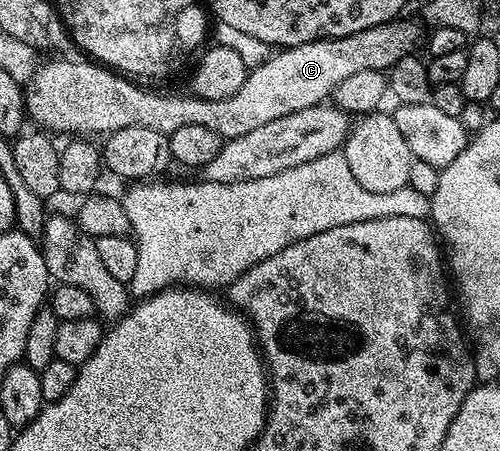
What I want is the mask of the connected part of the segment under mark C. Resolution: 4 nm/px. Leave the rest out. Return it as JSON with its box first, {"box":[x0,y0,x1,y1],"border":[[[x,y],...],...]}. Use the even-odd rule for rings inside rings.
{"box":[25,20,422,139],"border":[[[402,20],[386,21],[382,25],[356,31],[356,35],[328,37],[325,41],[283,48],[270,55],[262,65],[251,68],[244,79],[244,87],[240,87],[240,91],[236,91],[236,95],[228,99],[206,100],[193,95],[169,97],[166,93],[149,93],[146,89],[137,89],[134,86],[137,84],[129,76],[119,75],[115,70],[103,67],[93,60],[50,59],[47,60],[50,61],[47,65],[46,62],[39,64],[28,82],[28,88],[25,90],[26,112],[29,120],[38,124],[35,126],[53,131],[55,134],[109,135],[120,131],[120,127],[152,127],[152,131],[169,135],[180,131],[180,127],[208,127],[208,131],[216,131],[216,135],[223,139],[248,135],[248,131],[256,131],[256,127],[264,127],[264,123],[272,123],[272,119],[280,119],[301,109],[323,104],[333,94],[337,85],[344,83],[344,79],[349,79],[359,71],[373,69],[388,71],[398,59],[413,54],[417,50],[418,40],[422,37],[422,29],[414,21]]]}

